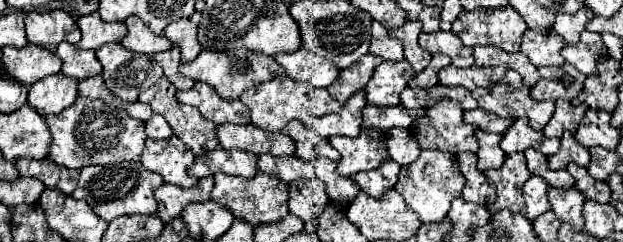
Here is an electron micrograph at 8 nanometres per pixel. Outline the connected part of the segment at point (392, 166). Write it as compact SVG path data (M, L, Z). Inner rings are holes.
M387 159L381 167L373 169L373 171L365 171L365 173L357 173L351 179L361 187L361 191L365 191L367 195L379 199L387 193L387 189L393 189L399 177L399 165L391 159Z

